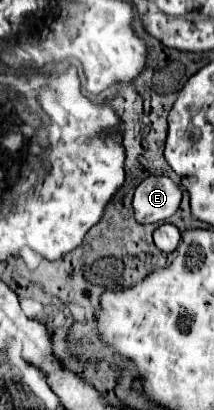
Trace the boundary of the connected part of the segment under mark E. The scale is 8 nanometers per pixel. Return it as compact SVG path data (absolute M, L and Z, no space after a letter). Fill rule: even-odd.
M146 177L134 191L132 207L138 223L164 223L180 205L182 191L170 177Z

